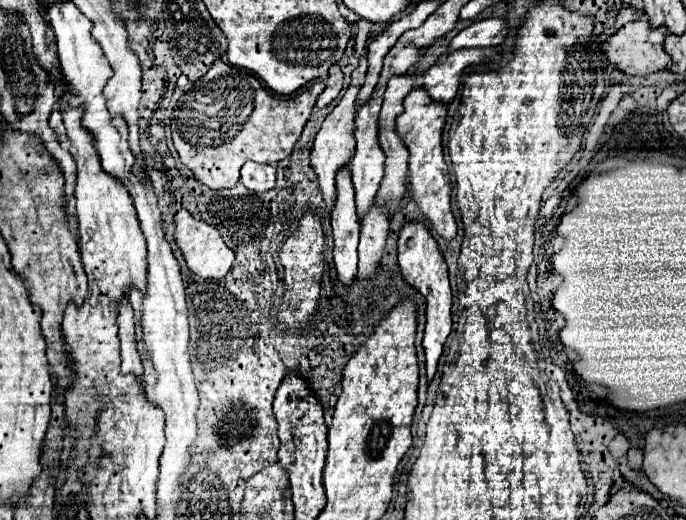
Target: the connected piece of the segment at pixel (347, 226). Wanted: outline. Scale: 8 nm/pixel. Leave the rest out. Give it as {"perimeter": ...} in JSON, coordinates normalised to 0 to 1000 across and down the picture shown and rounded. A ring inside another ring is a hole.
{"perimeter":[[[509,327],[494,338],[491,354],[494,385],[488,392],[488,408],[483,408],[485,435],[485,504],[491,519],[491,535],[497,546],[512,550],[520,527],[520,465],[523,465],[523,427],[517,412],[517,369],[512,362]]]}

